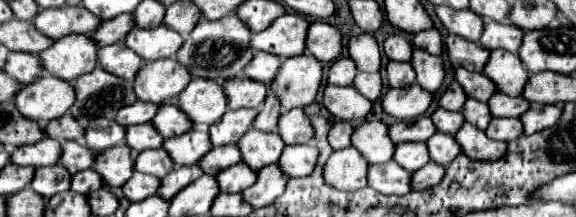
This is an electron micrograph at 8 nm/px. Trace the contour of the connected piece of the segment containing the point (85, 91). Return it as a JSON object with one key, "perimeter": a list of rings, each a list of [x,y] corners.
{"perimeter":[[[95,67],[95,71],[81,75],[75,81],[75,93],[77,101],[69,113],[79,119],[83,127],[97,117],[113,119],[113,115],[117,115],[121,107],[137,101],[133,83],[119,79],[103,67]]]}

